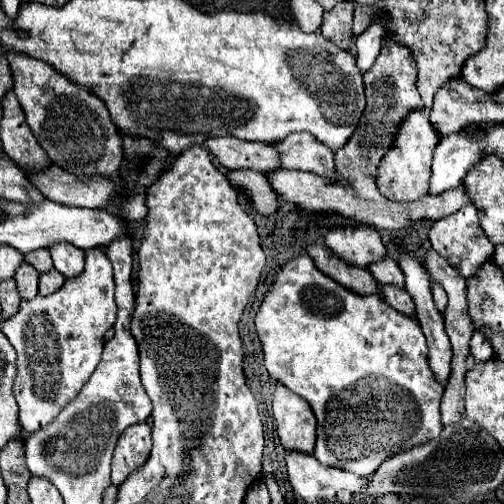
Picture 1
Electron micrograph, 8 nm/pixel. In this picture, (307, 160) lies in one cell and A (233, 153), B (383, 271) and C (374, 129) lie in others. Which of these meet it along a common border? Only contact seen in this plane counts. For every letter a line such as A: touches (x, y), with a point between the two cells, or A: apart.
A: touches (276, 153)
B: apart
C: touches (315, 173)

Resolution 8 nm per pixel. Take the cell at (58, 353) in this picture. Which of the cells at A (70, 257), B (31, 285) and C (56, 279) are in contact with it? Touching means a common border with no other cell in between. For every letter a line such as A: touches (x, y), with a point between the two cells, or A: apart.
A: touches (84, 268)
B: touches (30, 298)
C: touches (52, 293)

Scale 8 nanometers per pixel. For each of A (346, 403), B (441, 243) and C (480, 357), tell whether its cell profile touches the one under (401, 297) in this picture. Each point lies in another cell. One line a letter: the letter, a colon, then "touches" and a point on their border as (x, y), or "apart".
A: touches (395, 309)
B: apart
C: apart

